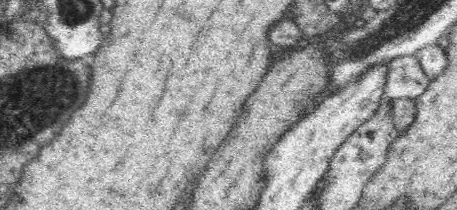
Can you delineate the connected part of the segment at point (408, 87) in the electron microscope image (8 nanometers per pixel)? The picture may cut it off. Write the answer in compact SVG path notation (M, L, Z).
M418 55L393 58L387 67L384 96L388 99L416 100L430 84Z

